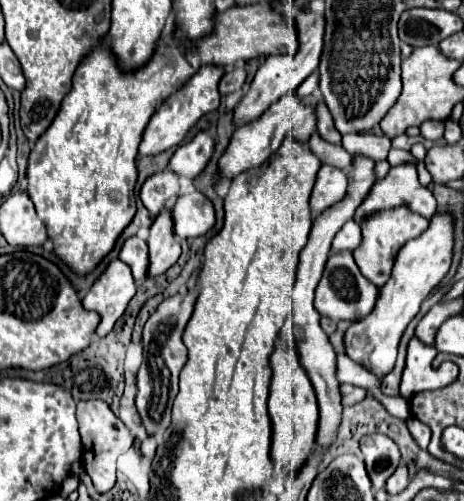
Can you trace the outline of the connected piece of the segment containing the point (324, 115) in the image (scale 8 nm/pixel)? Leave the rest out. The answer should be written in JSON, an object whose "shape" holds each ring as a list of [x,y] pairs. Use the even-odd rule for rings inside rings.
{"shape":[[[319,101],[317,107],[319,107],[319,123],[317,123],[319,135],[329,143],[341,143],[341,135],[333,127],[333,119],[331,119],[331,113],[329,113],[327,105],[323,101]]]}

